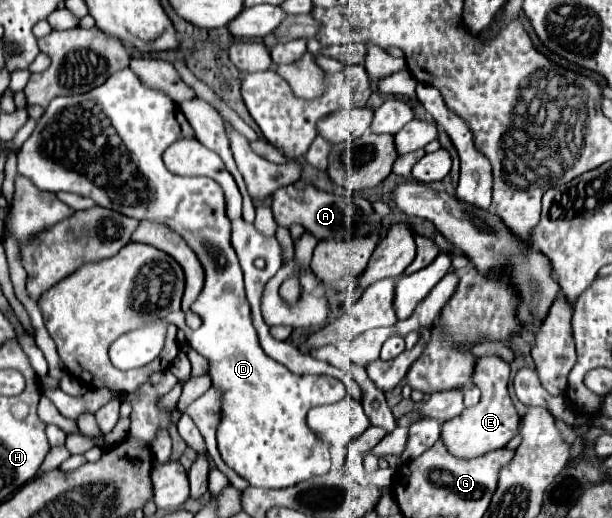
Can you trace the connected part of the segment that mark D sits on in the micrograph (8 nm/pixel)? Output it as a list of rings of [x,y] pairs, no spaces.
[[[121,69],[85,95],[53,99],[39,119],[37,129],[17,153],[17,173],[29,177],[43,191],[91,195],[91,199],[107,209],[115,209],[117,213],[139,221],[159,221],[181,235],[181,239],[195,251],[205,271],[203,291],[191,305],[191,311],[203,319],[203,325],[195,331],[189,329],[183,313],[171,313],[167,321],[175,323],[185,333],[191,347],[211,361],[209,375],[223,395],[223,417],[217,429],[217,443],[223,461],[247,479],[249,485],[263,489],[291,487],[315,475],[325,475],[331,467],[329,447],[307,427],[307,411],[315,405],[335,403],[343,399],[347,391],[343,383],[325,375],[295,375],[263,353],[257,331],[251,323],[241,267],[231,247],[231,223],[225,215],[223,189],[209,177],[173,175],[163,165],[163,151],[183,138],[192,139],[195,134],[181,109],[167,95],[147,89],[131,69]]]

